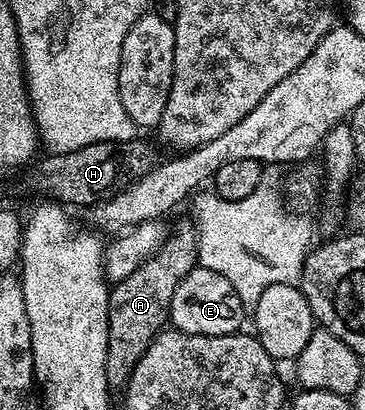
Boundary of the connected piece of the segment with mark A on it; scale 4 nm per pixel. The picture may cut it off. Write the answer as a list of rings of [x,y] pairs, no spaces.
[[[190,220],[183,221],[179,226],[174,226],[173,231],[168,232],[167,239],[163,246],[149,258],[133,275],[129,275],[123,281],[114,282],[110,290],[109,299],[109,343],[107,344],[107,358],[105,359],[105,375],[107,376],[108,386],[112,390],[119,391],[126,386],[129,375],[141,359],[141,355],[147,349],[151,340],[160,333],[168,324],[171,316],[171,304],[173,303],[173,291],[177,291],[177,283],[189,275],[189,271],[196,268],[198,262],[198,236],[196,226]]]

